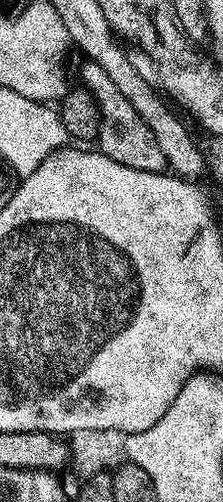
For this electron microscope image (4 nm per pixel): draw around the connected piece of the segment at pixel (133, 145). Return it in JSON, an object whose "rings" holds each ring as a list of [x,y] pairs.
{"rings":[[[83,60],[81,88],[87,89],[98,104],[100,111],[100,131],[96,138],[97,148],[104,155],[116,159],[116,163],[124,163],[124,167],[132,167],[136,171],[148,171],[149,173],[160,173],[167,168],[164,159],[164,151],[160,151],[160,146],[156,144],[156,135],[148,131],[148,123],[136,115],[132,103],[120,95],[120,90],[114,86],[112,79],[108,79],[101,67],[96,67],[96,63]]]}

